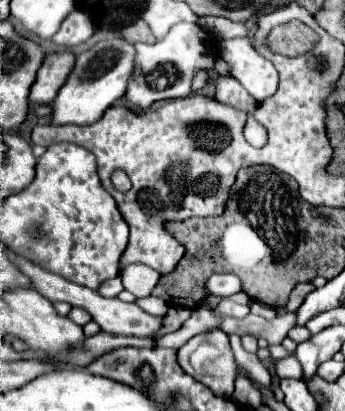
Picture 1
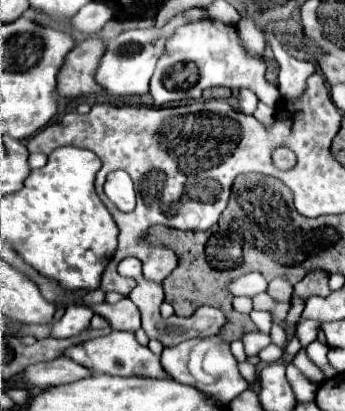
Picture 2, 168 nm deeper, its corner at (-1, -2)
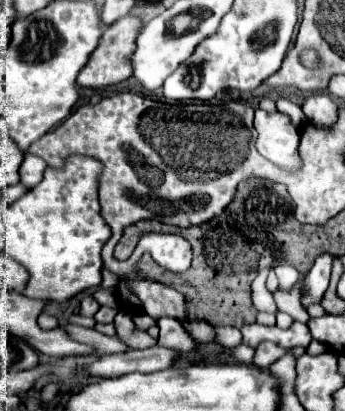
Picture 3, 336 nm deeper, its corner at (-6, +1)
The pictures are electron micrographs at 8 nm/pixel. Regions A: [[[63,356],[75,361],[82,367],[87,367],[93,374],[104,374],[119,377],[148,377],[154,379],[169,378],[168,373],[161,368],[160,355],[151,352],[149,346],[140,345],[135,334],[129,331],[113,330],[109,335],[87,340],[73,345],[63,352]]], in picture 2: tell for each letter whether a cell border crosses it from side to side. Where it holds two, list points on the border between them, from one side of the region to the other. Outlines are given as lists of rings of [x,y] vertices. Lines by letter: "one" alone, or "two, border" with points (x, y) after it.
A: one

